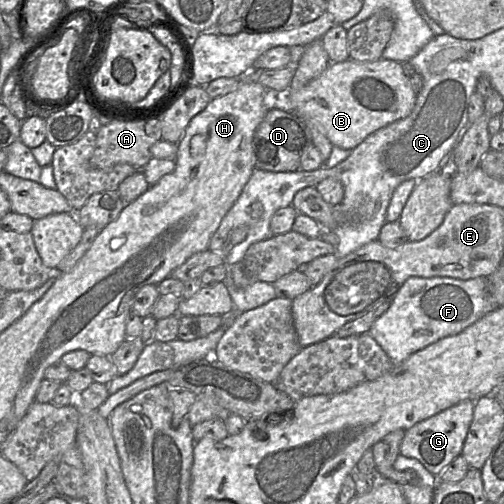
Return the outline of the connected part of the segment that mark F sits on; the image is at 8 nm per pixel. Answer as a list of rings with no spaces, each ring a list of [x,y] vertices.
[[[410,277],[391,299],[388,310],[373,323],[368,334],[394,364],[399,364],[436,341],[460,333],[494,310],[486,281],[486,277],[468,280],[451,277]]]

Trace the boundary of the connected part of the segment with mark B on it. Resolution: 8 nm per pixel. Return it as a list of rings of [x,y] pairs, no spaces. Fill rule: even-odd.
[[[380,58],[359,62],[346,59],[329,63],[327,69],[298,91],[288,94],[290,110],[303,119],[316,122],[333,146],[352,150],[367,136],[388,124],[407,117],[416,103],[412,89],[399,62]]]

